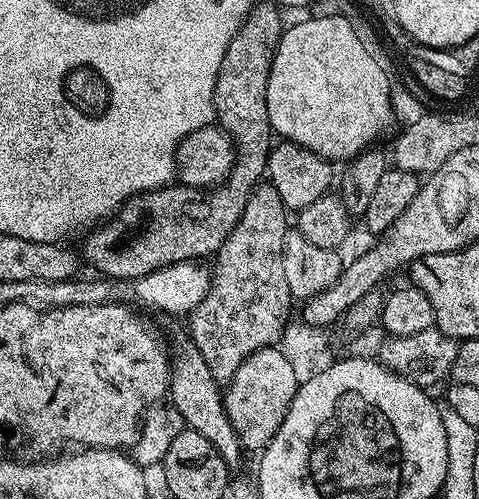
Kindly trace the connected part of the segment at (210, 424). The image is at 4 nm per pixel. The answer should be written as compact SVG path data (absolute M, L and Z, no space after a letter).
M177 325L171 326L169 337L170 342L173 340L177 344L177 357L175 353L169 367L167 397L172 408L179 411L188 428L199 431L199 435L203 435L203 439L207 439L207 443L211 443L211 447L219 451L226 465L236 467L241 461L243 450L239 443L239 435L235 435L235 427L231 427L225 410L222 386L215 379L215 375L211 375L211 367L207 367L199 347L195 347L195 343L182 326L181 329Z

